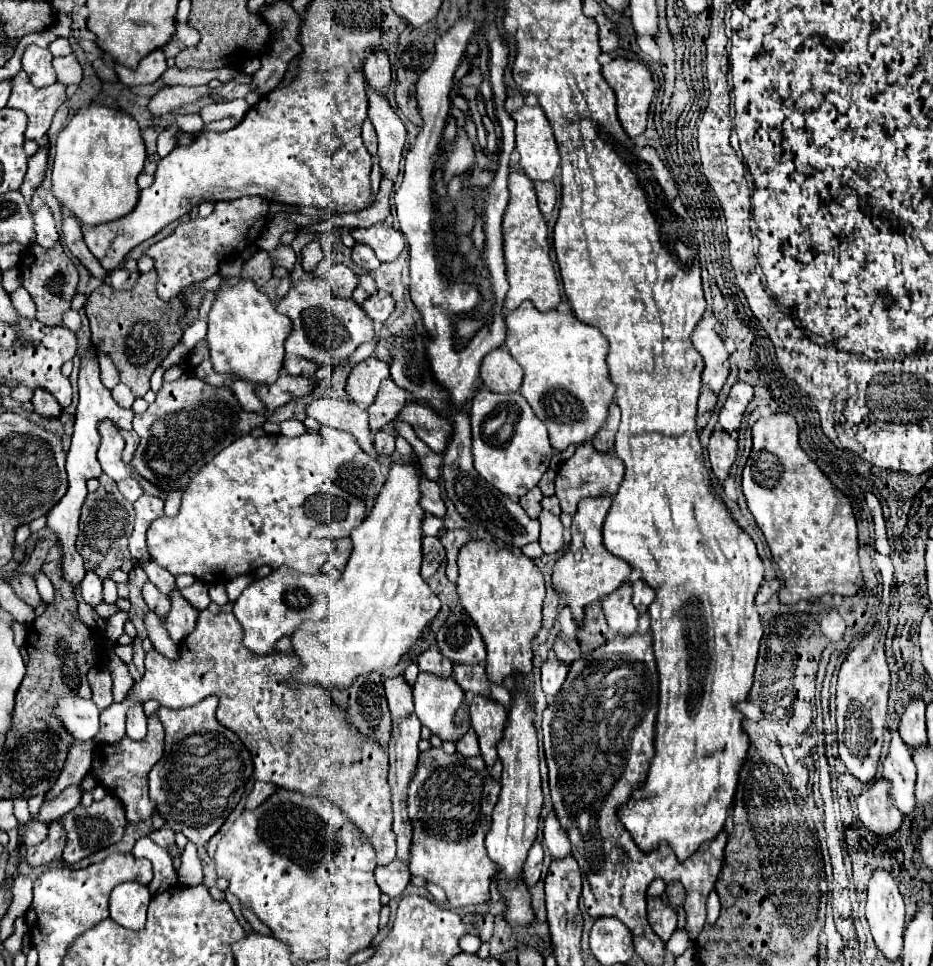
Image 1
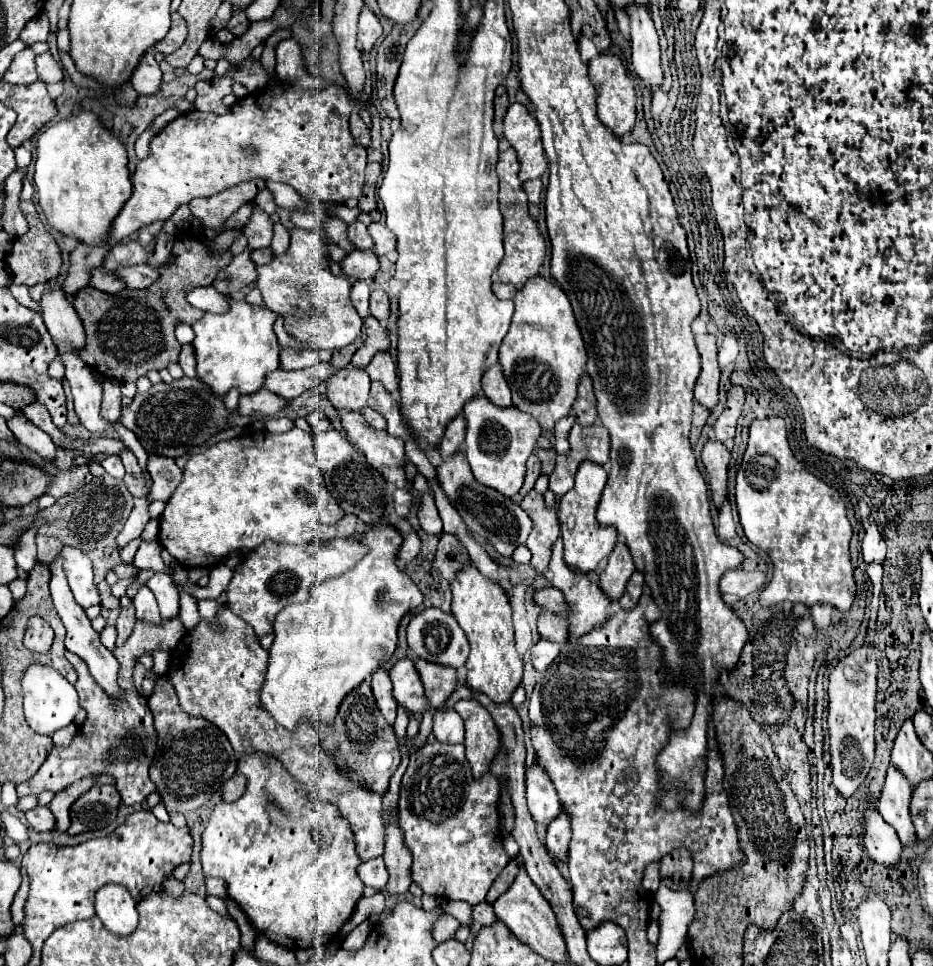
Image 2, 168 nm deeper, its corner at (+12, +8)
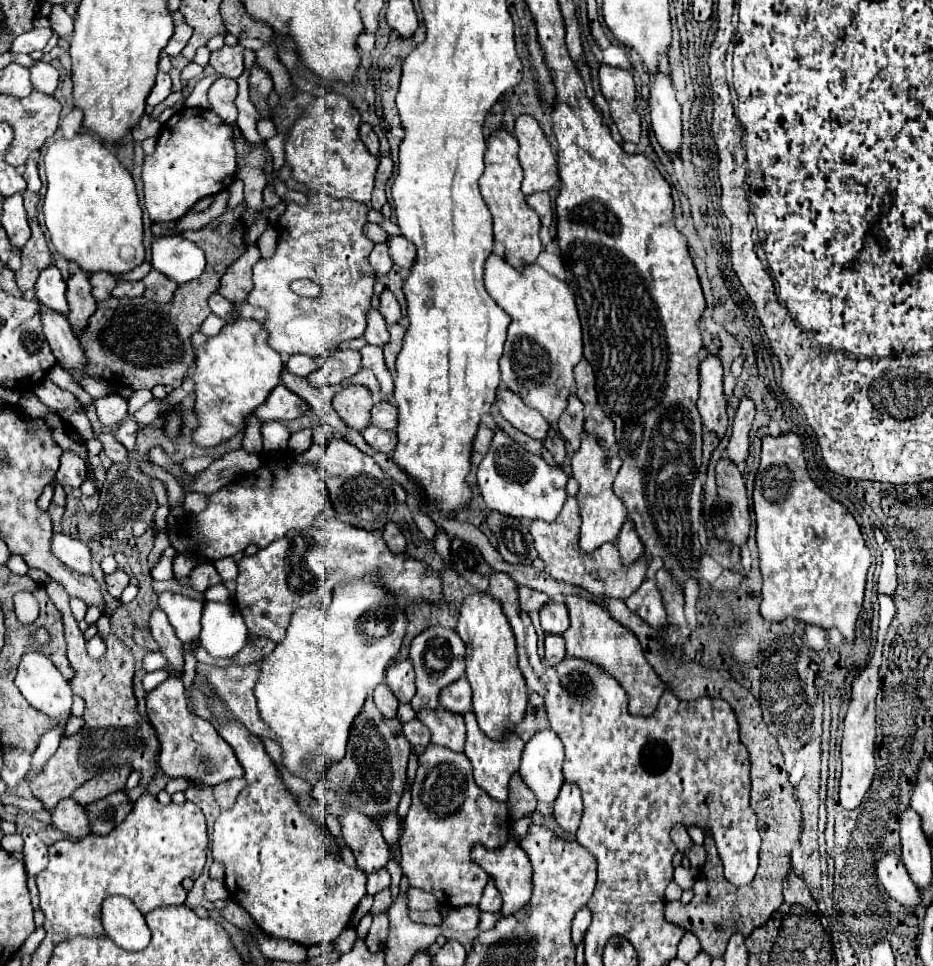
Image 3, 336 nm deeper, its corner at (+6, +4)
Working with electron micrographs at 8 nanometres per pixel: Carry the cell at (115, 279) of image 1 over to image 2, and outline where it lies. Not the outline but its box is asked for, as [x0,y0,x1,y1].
[117,264,159,290]

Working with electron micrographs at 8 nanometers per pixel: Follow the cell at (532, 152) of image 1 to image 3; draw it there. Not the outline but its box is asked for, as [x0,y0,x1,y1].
[515,114,559,194]

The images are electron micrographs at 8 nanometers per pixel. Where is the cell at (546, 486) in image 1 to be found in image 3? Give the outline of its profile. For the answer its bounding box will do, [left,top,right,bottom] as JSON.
[543,436,565,464]

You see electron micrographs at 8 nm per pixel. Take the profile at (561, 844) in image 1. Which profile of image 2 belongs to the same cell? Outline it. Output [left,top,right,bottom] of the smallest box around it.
[525,762,561,824]

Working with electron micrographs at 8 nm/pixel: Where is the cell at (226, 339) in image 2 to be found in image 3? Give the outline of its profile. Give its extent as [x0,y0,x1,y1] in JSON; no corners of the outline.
[193,318,281,446]

